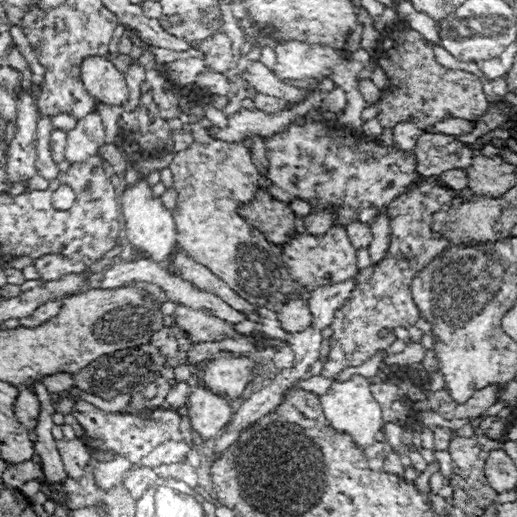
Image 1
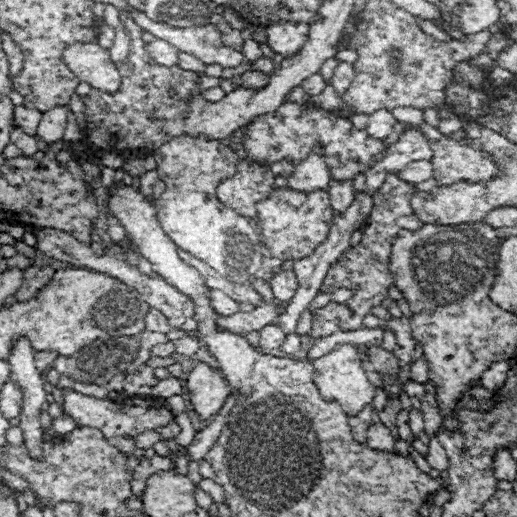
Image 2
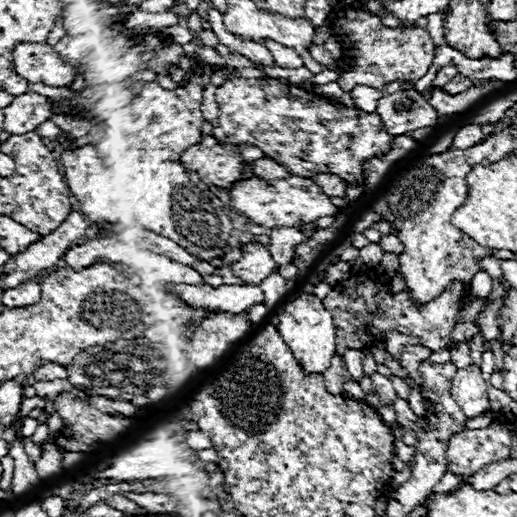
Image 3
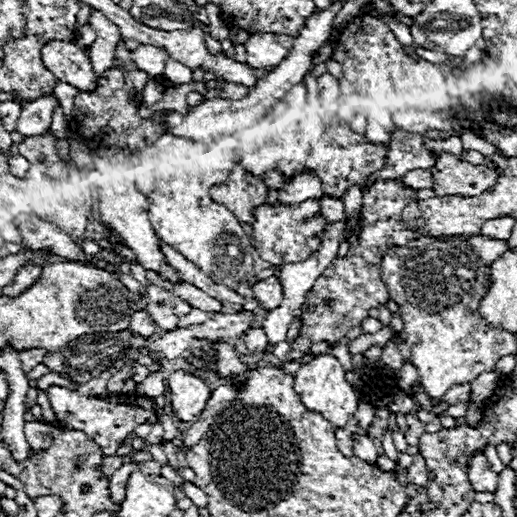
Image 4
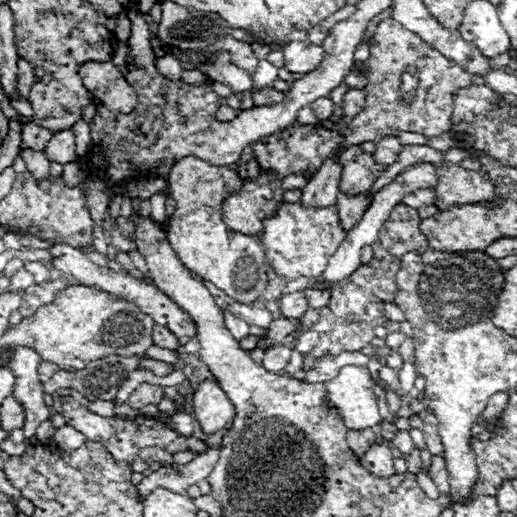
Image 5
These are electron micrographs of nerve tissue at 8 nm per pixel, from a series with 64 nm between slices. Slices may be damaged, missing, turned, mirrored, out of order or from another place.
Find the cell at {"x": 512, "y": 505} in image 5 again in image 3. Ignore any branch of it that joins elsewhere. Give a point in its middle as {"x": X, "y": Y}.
{"x": 468, "y": 391}

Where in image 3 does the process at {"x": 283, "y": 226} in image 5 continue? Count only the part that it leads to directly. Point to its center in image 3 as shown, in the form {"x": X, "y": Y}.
{"x": 284, "y": 203}

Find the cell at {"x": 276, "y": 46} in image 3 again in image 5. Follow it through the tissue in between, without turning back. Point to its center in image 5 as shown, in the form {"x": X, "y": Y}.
{"x": 325, "y": 108}

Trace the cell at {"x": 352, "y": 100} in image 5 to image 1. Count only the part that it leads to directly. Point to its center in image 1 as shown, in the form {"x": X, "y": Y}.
{"x": 368, "y": 88}

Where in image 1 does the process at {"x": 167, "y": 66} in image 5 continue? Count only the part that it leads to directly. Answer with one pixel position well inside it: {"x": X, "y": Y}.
{"x": 184, "y": 73}

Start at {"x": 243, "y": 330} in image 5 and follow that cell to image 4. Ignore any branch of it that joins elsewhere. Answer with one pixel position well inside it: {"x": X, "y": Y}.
{"x": 201, "y": 301}

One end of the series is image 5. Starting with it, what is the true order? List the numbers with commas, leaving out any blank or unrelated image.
5, 2, 4, 1, 3

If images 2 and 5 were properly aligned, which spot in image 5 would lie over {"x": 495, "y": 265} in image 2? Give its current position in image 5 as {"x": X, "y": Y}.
{"x": 502, "y": 293}

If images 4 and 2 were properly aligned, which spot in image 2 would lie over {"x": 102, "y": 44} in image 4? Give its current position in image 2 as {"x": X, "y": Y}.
{"x": 120, "y": 43}

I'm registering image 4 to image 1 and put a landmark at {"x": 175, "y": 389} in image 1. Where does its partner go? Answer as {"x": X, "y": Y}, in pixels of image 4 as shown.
{"x": 151, "y": 376}

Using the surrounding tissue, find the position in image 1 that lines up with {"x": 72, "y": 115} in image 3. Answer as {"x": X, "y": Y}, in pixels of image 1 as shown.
{"x": 128, "y": 136}

